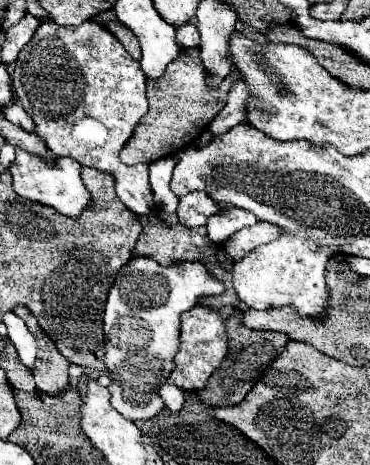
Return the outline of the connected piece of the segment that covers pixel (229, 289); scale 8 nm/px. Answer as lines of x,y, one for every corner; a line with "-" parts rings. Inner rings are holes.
153,208
153,214
147,214
147,216
139,216
139,222
143,224
143,232
141,232
141,238
137,240
137,246
133,250
133,256
151,256
155,258
157,262
161,264
173,264
173,262
191,262
191,260
201,260
209,272
219,278
223,284
225,284
225,292
219,294
219,296
211,296
211,298
203,298
199,304
203,306
209,306
209,308
223,308
223,306
233,306
233,308
239,308
239,310
247,310
247,306
237,298
235,290
233,290
233,284
231,284
231,270
233,270
233,262
229,262
229,258
225,256
223,248
217,246
217,244
211,244
209,238
207,238
207,230
205,226
201,228
185,228
177,222
177,216
175,214
167,214
163,212
161,208

